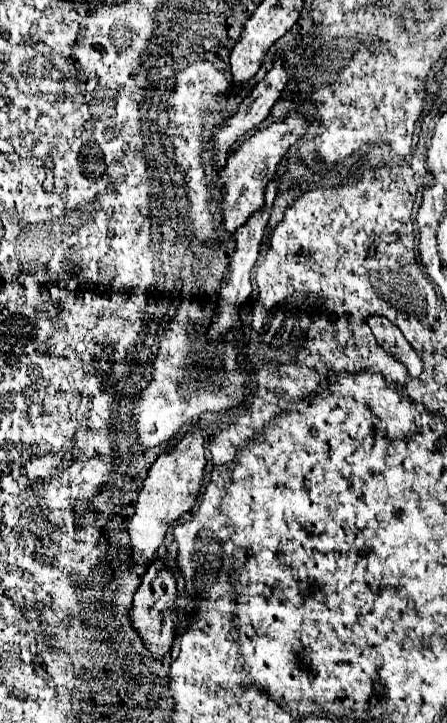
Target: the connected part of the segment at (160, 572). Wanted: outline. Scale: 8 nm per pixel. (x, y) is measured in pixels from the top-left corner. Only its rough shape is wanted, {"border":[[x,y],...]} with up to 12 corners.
{"border":[[162,559],[144,573],[130,621],[152,659],[176,637],[176,579]]}

